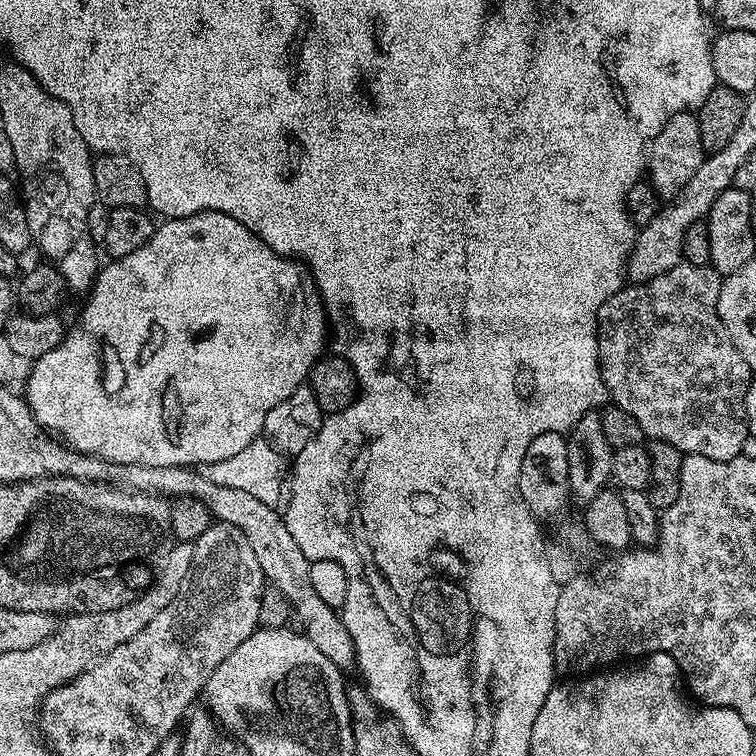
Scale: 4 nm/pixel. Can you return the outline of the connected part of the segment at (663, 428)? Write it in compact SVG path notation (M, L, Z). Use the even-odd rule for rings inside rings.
M681 262L678 266L674 266L674 270L666 270L666 274L658 274L658 278L625 286L615 292L600 307L596 334L600 347L600 377L604 380L604 385L608 387L611 403L626 410L626 414L632 415L634 422L638 422L638 426L642 426L645 437L670 442L670 446L674 446L678 451L689 456L705 456L711 460L729 460L743 453L744 441L749 439L748 423L744 416L744 395L748 389L748 383L754 378L750 366L746 366L746 358L742 358L742 354L738 354L730 334L726 334L720 321L718 294L720 293L721 279L720 273L715 272L710 266L694 266L687 262Z

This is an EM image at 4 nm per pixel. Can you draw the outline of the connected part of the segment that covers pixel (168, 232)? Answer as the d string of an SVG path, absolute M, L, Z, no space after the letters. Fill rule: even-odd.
M199 212L186 218L164 220L157 227L155 234L150 238L150 242L146 242L146 246L134 250L134 254L117 256L109 259L107 262L109 264L105 263L100 271L96 273L96 281L94 281L90 291L87 293L86 299L88 301L85 302L84 309L80 312L80 324L74 325L73 328L71 325L67 329L64 340L58 342L58 346L54 346L54 350L50 350L50 354L42 354L38 357L31 365L32 373L28 376L26 399L28 409L32 412L36 423L40 425L41 429L47 430L49 433L59 434L62 437L63 443L77 454L94 456L97 460L107 460L110 464L121 466L125 464L137 464L137 466L150 466L151 468L154 466L180 466L186 468L189 466L201 466L208 463L220 462L223 459L231 458L238 454L239 451L245 450L246 446L249 446L250 443L258 439L264 430L266 414L270 410L274 410L274 406L278 406L278 402L290 398L290 394L294 394L294 390L305 387L312 368L316 365L317 360L325 355L326 349L324 349L324 343L330 340L330 321L328 313L324 310L324 303L320 300L320 291L315 286L311 272L308 271L307 267L301 261L287 256L279 256L274 250L270 250L270 246L266 246L266 242L262 242L249 228L242 226L242 222L230 218L225 212Z

